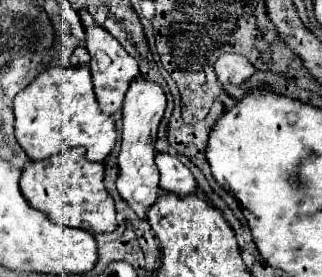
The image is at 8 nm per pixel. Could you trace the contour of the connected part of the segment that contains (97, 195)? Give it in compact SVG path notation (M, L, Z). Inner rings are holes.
M71 148L63 154L53 156L53 158L29 162L23 168L23 174L21 174L21 192L23 192L25 200L35 210L45 212L57 224L63 224L63 226L69 226L69 228L81 228L81 230L87 230L91 234L109 234L117 228L117 220L115 220L113 198L107 194L107 190L103 186L103 174L105 174L103 164L87 160L85 152L81 148Z

